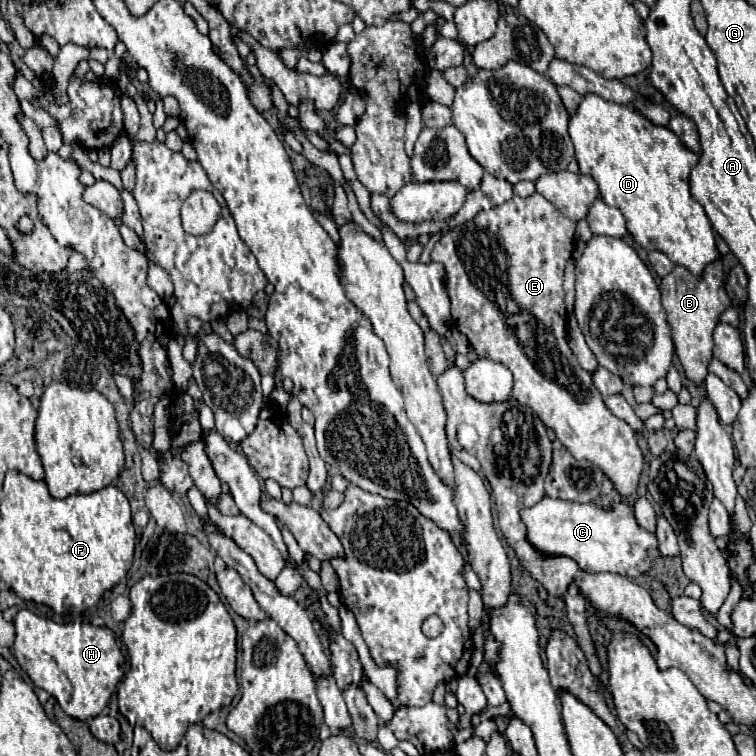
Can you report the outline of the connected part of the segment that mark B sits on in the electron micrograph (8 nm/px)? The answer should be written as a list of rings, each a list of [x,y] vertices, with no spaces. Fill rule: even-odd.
[[[715,260],[705,266],[701,278],[695,278],[683,266],[675,266],[661,280],[661,302],[663,308],[667,310],[667,322],[673,332],[673,344],[687,378],[695,384],[703,382],[707,376],[707,364],[713,354],[713,342],[711,342],[713,328],[719,322],[719,314],[731,306],[731,300],[723,286],[723,278],[725,278],[723,264],[721,260]]]

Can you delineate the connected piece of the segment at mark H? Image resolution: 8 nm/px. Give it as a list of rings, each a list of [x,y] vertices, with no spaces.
[[[19,610],[15,616],[13,656],[37,688],[49,692],[65,714],[83,722],[101,714],[125,670],[125,658],[109,628],[91,624],[55,624],[29,610]]]

